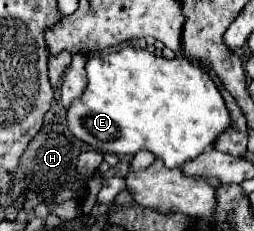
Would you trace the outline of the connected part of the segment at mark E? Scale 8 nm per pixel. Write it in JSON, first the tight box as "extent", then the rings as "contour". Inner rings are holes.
{"extent":[67,47,229,167],"contour":[[[133,47],[91,57],[87,63],[85,93],[67,109],[67,127],[79,141],[115,155],[135,155],[147,149],[163,159],[165,167],[181,167],[185,161],[199,157],[215,143],[229,123],[229,111],[221,93],[199,65],[183,57],[155,57],[149,51]]]}

